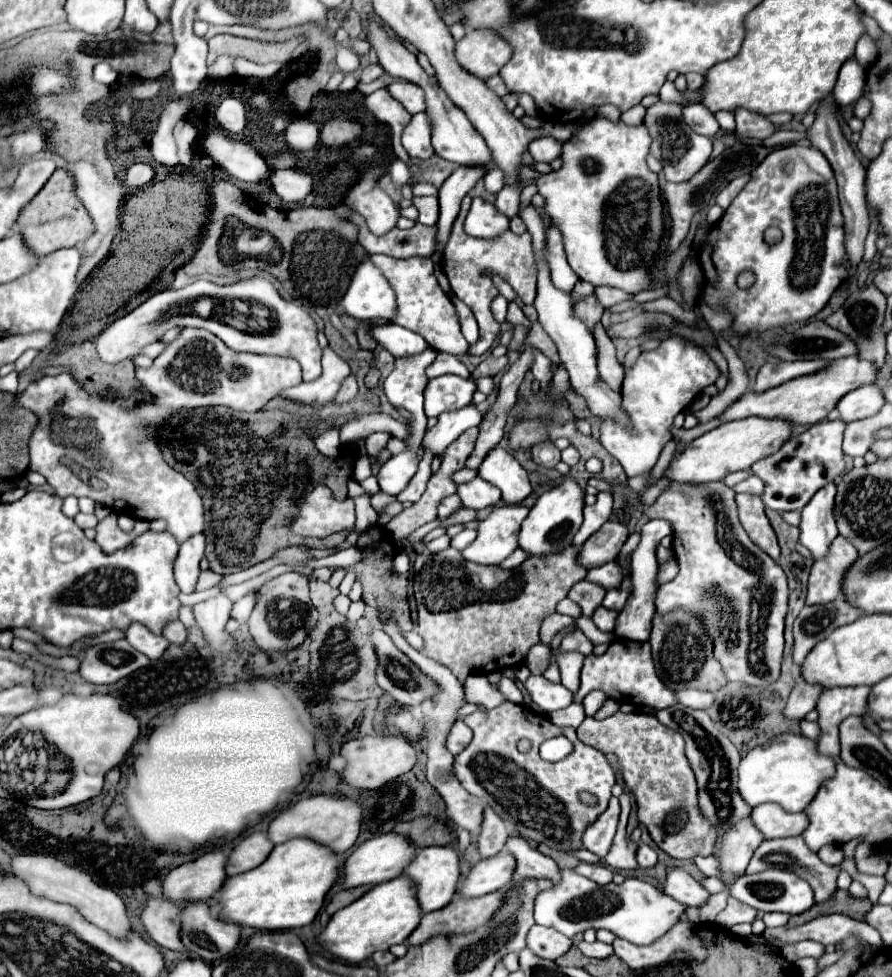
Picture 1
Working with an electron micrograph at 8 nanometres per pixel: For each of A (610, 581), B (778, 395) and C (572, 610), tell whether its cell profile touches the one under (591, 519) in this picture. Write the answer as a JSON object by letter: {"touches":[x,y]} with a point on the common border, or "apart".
{"A":"apart","B":"apart","C":"apart"}

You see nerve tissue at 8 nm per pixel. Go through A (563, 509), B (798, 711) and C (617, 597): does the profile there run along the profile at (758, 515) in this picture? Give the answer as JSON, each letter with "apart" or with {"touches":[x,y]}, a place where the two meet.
{"A":"apart","B":"apart","C":"apart"}

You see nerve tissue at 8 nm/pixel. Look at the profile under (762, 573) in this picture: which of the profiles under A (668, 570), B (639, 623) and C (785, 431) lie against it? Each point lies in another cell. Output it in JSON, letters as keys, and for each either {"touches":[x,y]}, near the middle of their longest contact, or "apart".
{"A":{"touches":[676,574]},"B":{"touches":[665,520]},"C":{"touches":[696,483]}}

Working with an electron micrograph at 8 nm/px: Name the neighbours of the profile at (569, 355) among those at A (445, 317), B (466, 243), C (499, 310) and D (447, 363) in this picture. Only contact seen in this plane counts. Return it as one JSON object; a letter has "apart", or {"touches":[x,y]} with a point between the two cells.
{"A":"apart","B":{"touches":[535,266]},"C":"apart","D":"apart"}

